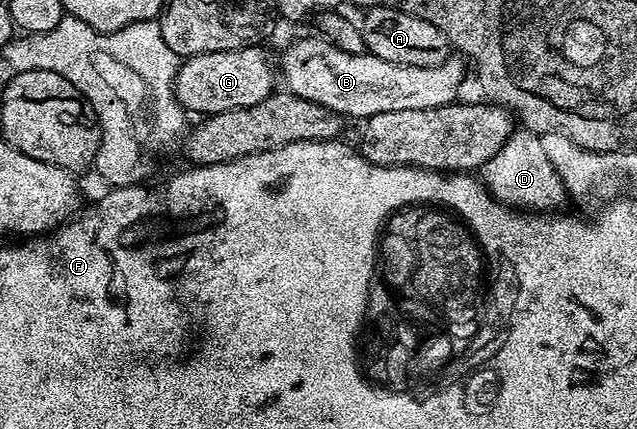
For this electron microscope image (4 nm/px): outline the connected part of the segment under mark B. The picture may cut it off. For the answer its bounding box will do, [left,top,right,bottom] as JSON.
[280,38,467,118]

